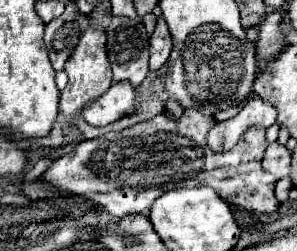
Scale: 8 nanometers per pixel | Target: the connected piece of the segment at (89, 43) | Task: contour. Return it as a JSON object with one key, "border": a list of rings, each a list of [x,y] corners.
{"border":[[[90,24],[82,32],[80,42],[70,54],[64,70],[68,74],[68,86],[60,94],[60,116],[66,122],[72,122],[72,118],[76,118],[88,102],[100,98],[112,84],[112,70],[106,56],[106,28],[102,28],[100,24]]]}

